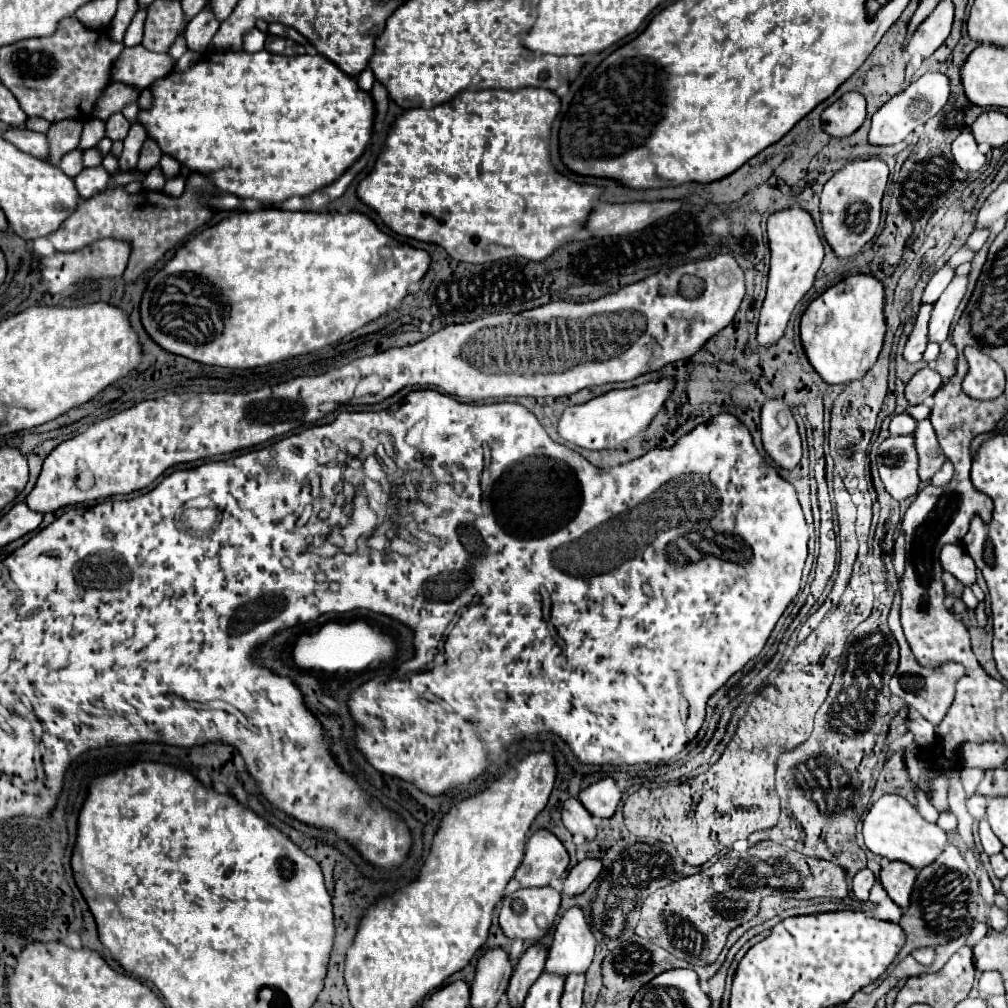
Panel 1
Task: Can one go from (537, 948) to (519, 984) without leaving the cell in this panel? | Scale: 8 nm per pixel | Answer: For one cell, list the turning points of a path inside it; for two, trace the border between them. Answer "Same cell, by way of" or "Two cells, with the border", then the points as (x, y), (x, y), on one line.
Same cell, by way of (521, 975)

